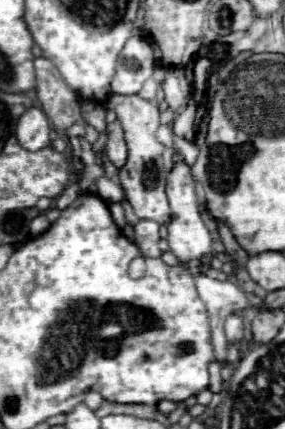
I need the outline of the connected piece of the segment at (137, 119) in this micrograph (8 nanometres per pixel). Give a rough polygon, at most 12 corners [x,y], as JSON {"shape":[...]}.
{"shape":[[112,94],[128,146],[120,184],[138,218],[166,224],[156,100]]}

